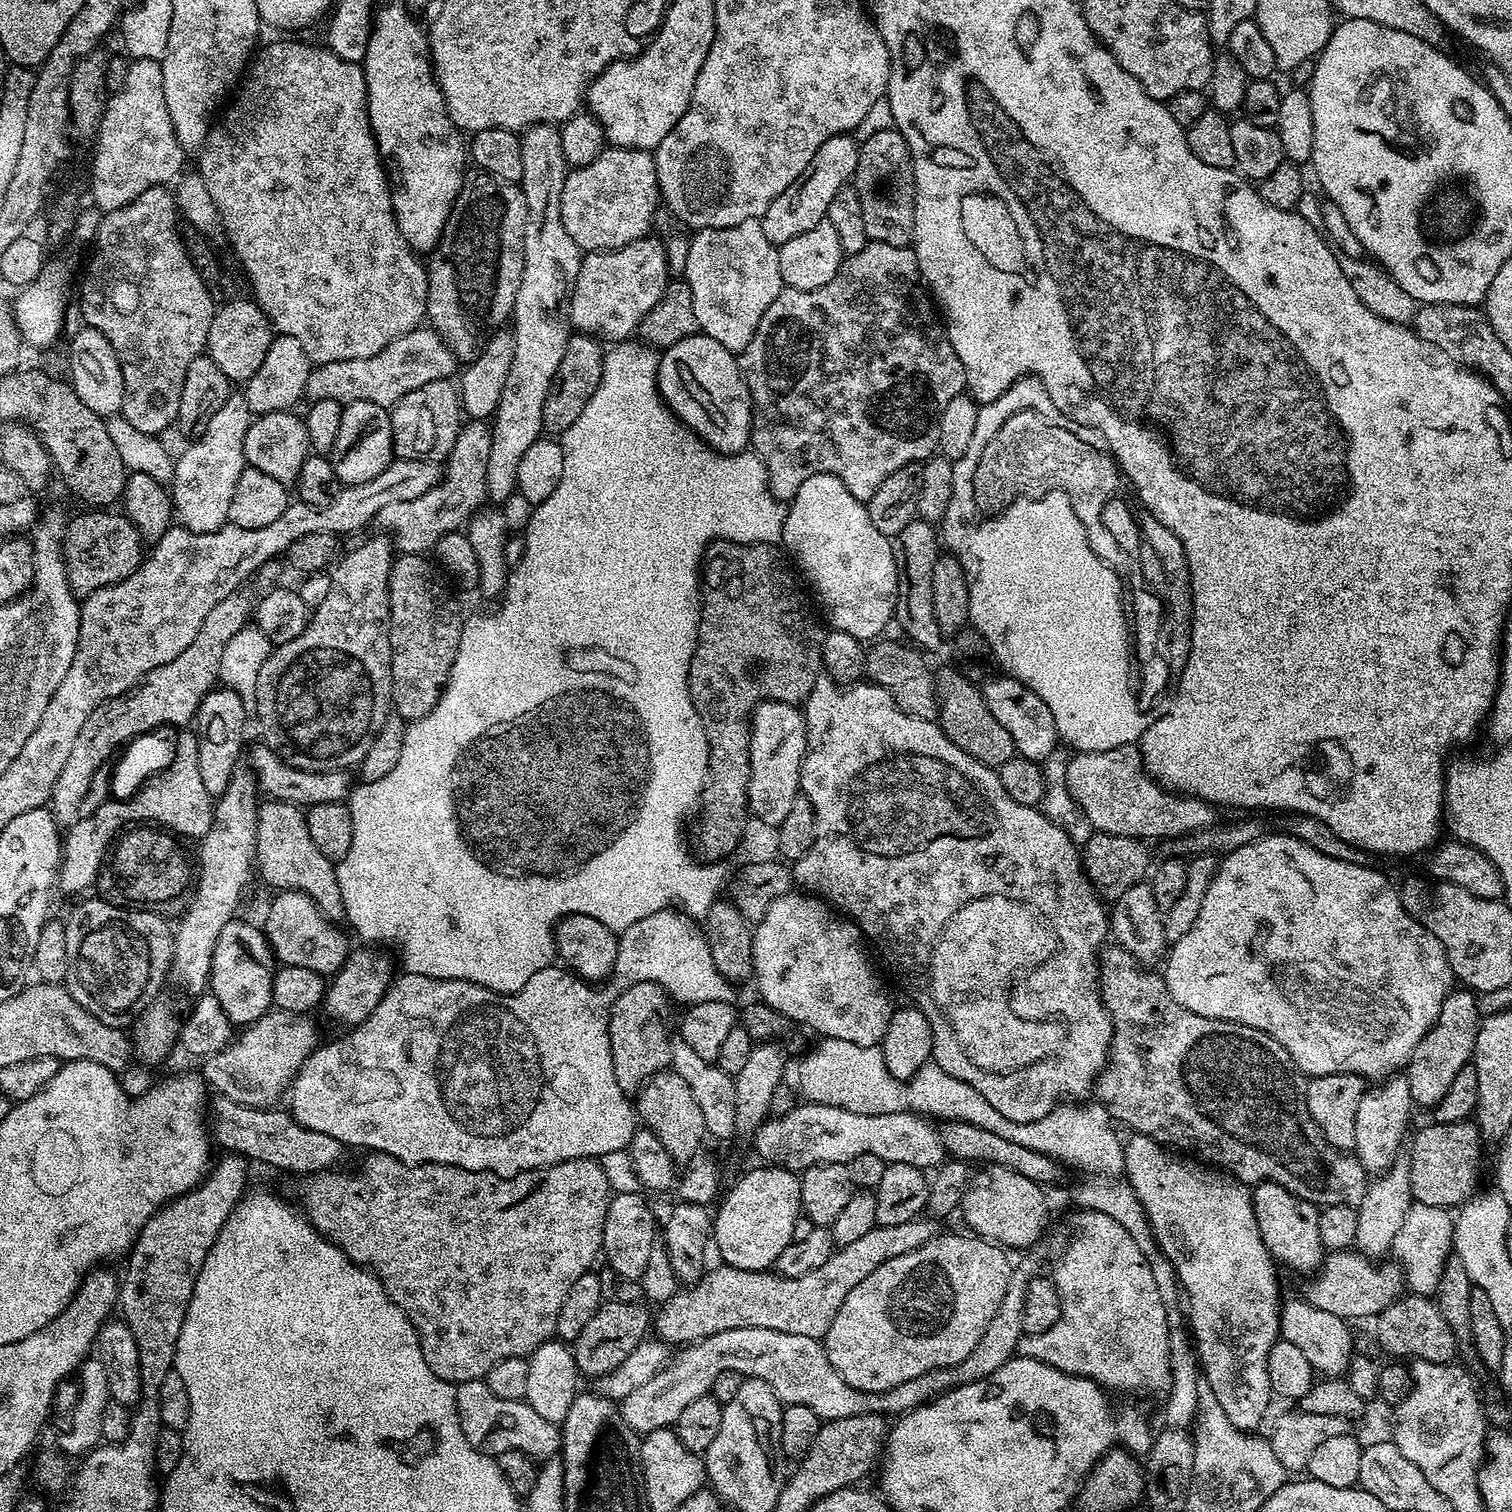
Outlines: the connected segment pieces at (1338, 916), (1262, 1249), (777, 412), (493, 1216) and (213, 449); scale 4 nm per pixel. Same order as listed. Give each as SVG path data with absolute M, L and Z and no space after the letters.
M1265 834L1250 846L1242 846L1227 853L1217 863L1214 878L1206 890L1206 898L1202 898L1198 919L1190 930L1186 930L1186 934L1182 934L1182 938L1171 941L1162 964L1162 975L1178 1006L1186 1006L1186 1010L1202 1014L1202 1018L1229 1020L1270 1034L1274 1042L1286 1046L1290 1058L1300 1067L1305 1077L1352 1072L1356 1076L1363 1076L1368 1082L1380 1082L1407 1069L1408 1059L1414 1054L1414 1046L1418 1046L1430 1026L1434 1026L1438 1012L1442 1010L1442 1002L1446 1002L1448 993L1454 988L1452 967L1442 942L1438 942L1438 938L1434 938L1426 926L1419 924L1404 909L1395 883L1392 885L1376 866L1330 858L1314 850L1314 846L1283 834Z
M1136 1134L1131 1138L1132 1141L1127 1141L1124 1144L1126 1183L1134 1190L1134 1194L1140 1199L1140 1205L1144 1207L1145 1214L1148 1215L1156 1245L1163 1250L1166 1258L1170 1258L1170 1262L1176 1271L1176 1278L1179 1280L1183 1295L1186 1297L1186 1322L1190 1327L1190 1336L1194 1341L1198 1363L1202 1369L1202 1379L1210 1382L1210 1387L1217 1394L1219 1404L1226 1410L1230 1422L1242 1432L1255 1433L1260 1428L1258 1426L1263 1422L1264 1415L1268 1412L1268 1403L1274 1400L1274 1393L1270 1386L1270 1374L1268 1373L1268 1355L1276 1341L1281 1339L1280 1309L1282 1307L1282 1295L1280 1296L1280 1284L1276 1281L1278 1264L1266 1250L1266 1242L1262 1242L1262 1234L1258 1230L1258 1218L1254 1218L1254 1206L1252 1205L1249 1185L1244 1184L1234 1176L1228 1175L1223 1170L1209 1166L1207 1163L1197 1162L1184 1154L1177 1154L1173 1149L1158 1143L1156 1140L1151 1140L1148 1136Z
M877 240L869 242L862 250L858 250L858 254L845 256L840 264L838 274L834 274L834 278L830 278L830 282L826 282L826 286L822 286L818 290L798 290L797 288L789 288L787 286L781 288L778 298L774 298L774 302L770 302L770 310L766 310L766 314L762 314L762 322L758 322L758 330L754 330L754 338L750 338L750 346L746 346L746 350L739 353L738 359L740 361L740 373L744 375L744 381L752 399L752 438L750 448L766 466L768 488L772 491L774 499L781 502L793 500L798 494L798 486L802 486L802 482L806 482L806 478L810 478L814 474L834 474L844 483L846 490L850 490L850 494L854 494L854 498L865 502L868 501L874 494L874 490L878 490L878 486L882 486L882 482L886 482L886 478L890 478L890 474L894 474L894 470L902 470L902 466L907 464L920 464L937 451L940 412L946 410L946 402L950 402L950 398L961 395L966 388L966 374L962 370L962 362L958 362L958 354L954 354L954 346L950 346L950 338L941 317L938 315L937 309L934 307L925 285L922 283L915 251L911 247L886 246L886 242L878 242Z
M373 1152L365 1155L364 1165L361 1166L360 1172L340 1172L341 1170L329 1170L327 1172L318 1172L311 1177L312 1180L304 1188L304 1204L306 1215L312 1221L313 1226L319 1230L320 1235L325 1240L331 1240L333 1244L340 1245L340 1248L349 1258L356 1264L362 1264L365 1268L371 1270L382 1282L382 1286L386 1290L386 1294L401 1308L410 1318L410 1322L414 1326L414 1330L420 1339L422 1346L422 1354L426 1358L426 1366L430 1366L430 1370L434 1370L434 1374L438 1378L448 1381L449 1384L465 1384L471 1380L484 1380L488 1375L488 1371L494 1366L498 1366L498 1362L502 1362L506 1358L518 1358L519 1356L528 1358L532 1352L538 1350L543 1343L551 1341L556 1336L556 1327L558 1326L558 1314L562 1311L562 1301L566 1299L566 1294L570 1294L570 1286L574 1286L574 1282L578 1282L578 1278L582 1278L582 1274L586 1274L593 1267L596 1256L601 1255L604 1246L604 1223L606 1222L606 1210L608 1209L608 1201L610 1199L610 1189L606 1180L606 1174L602 1170L599 1159L585 1158L583 1160L564 1160L560 1164L551 1164L548 1168L535 1168L529 1172L523 1172L517 1176L495 1176L493 1172L475 1172L474 1170L462 1170L458 1166L450 1166L449 1164L407 1164L398 1158L394 1158L390 1154L382 1154L381 1152Z
M229 394L226 402L218 406L214 418L210 418L210 426L202 435L195 437L192 444L181 456L175 457L176 468L172 472L170 491L172 494L172 506L174 516L183 527L195 532L213 532L223 528L229 523L230 502L234 499L234 486L238 486L238 478L244 469L244 443L246 442L246 430L251 426L254 413L248 409L248 403L243 394Z

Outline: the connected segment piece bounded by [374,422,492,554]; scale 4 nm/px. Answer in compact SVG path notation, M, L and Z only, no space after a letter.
M465 423L452 453L446 457L440 484L426 490L422 498L413 498L411 502L393 502L391 506L382 506L382 510L378 510L375 523L385 528L381 529L390 537L397 553L431 553L440 538L451 532L459 532L467 525L472 513L485 503L488 494L486 464L490 462L491 441L492 430L487 423Z

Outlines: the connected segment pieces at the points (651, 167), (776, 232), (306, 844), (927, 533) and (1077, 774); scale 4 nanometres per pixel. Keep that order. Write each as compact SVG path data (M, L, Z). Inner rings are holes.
M608 146L594 162L569 171L562 186L562 226L585 253L622 248L649 235L659 200L655 155Z
M845 134L826 138L822 146L818 146L818 154L810 158L810 166L794 178L794 182L766 210L766 214L760 217L762 231L766 238L774 245L782 245L790 242L790 238L798 238L798 234L806 234L813 226L818 226L828 215L830 202L834 202L834 194L842 190L855 177L856 167L858 166L858 154L860 153L860 144L855 135Z
M269 799L260 805L258 834L256 835L256 862L258 876L272 890L287 890L306 894L333 922L345 919L342 890L338 890L336 864L322 854L317 837L310 834L308 817L297 804Z
M927 520L910 522L906 530L894 537L894 551L898 570L895 620L900 623L905 637L917 649L936 648L942 641L938 618L934 618L934 562L942 552L942 540L937 529Z
M1136 744L1101 752L1076 752L1068 761L1067 782L1072 797L1088 815L1093 829L1097 832L1135 836L1145 842L1153 842L1152 840L1168 840L1171 836L1183 838L1191 832L1212 827L1218 820L1217 809L1213 805L1199 800L1196 796L1177 794L1156 783L1144 769L1144 760Z

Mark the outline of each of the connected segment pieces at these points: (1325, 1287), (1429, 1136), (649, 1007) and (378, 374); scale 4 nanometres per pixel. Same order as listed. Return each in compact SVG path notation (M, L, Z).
M1359 1250L1328 1252L1322 1267L1309 1279L1313 1280L1308 1284L1306 1299L1318 1310L1338 1314L1338 1318L1349 1322L1355 1322L1359 1316L1375 1318L1406 1292L1403 1268L1399 1263L1391 1263L1379 1268L1373 1257L1364 1256Z
M1471 1119L1449 1124L1428 1122L1413 1140L1411 1137L1410 1148L1411 1144L1412 1152L1409 1151L1407 1157L1412 1199L1415 1203L1456 1210L1465 1201L1473 1199L1472 1191L1480 1180L1480 1155L1485 1145L1482 1143L1480 1129Z
M653 981L625 987L620 993L621 996L617 1000L613 999L608 1009L614 1078L618 1078L618 1086L622 1086L624 1092L636 1094L651 1076L657 1076L672 1063L672 1040L664 1025L670 997L662 986Z
M421 326L402 334L386 350L378 350L370 358L354 358L346 362L330 362L313 367L308 375L304 395L309 401L334 398L342 405L369 400L378 406L391 409L410 390L426 386L426 382L447 380L457 371L456 355L431 326Z

